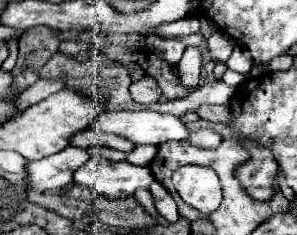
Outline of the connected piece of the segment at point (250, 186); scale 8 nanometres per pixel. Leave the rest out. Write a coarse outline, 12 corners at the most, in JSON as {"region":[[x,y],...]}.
{"region":[[244,139],[250,161],[236,169],[254,201],[274,193],[278,163],[256,141]]}

